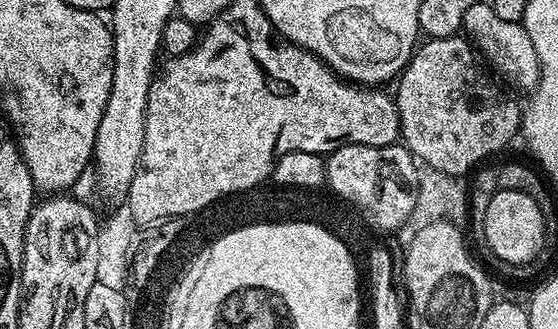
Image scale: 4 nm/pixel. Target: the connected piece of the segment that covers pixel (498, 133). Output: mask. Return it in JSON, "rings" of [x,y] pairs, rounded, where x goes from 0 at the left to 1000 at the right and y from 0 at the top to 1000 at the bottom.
{"rings":[[[828,106],[789,122],[767,119],[758,131],[738,158],[737,182],[715,222],[715,271],[704,280],[715,350],[715,410],[746,489],[758,495],[760,486],[767,514],[790,523],[797,535],[830,541],[849,498],[898,459],[927,413],[934,389],[934,328],[894,271],[898,255],[892,240],[878,243],[866,222],[867,198],[855,179],[853,149]]]}

